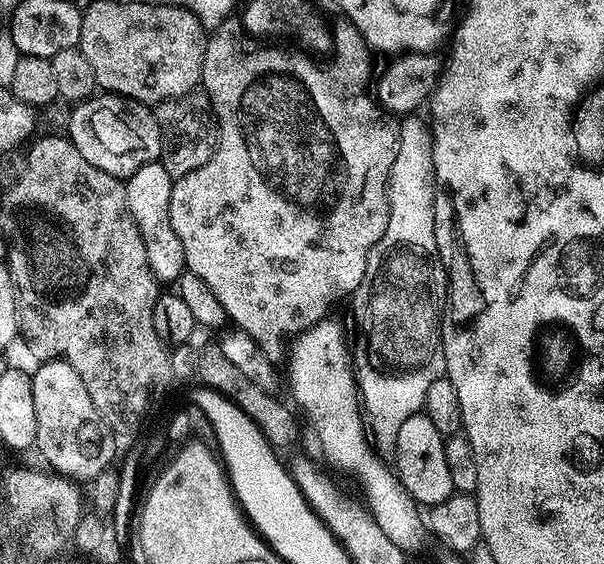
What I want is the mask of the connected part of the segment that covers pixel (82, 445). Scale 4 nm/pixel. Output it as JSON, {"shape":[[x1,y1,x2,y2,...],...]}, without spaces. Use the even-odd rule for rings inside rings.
{"shape":[[46,360,37,368,40,369,31,373,32,389,34,390,34,418,36,419,35,451,38,450,44,455,45,462,43,461,43,463,45,465,52,464,48,466,72,478,85,476,88,482,95,481,98,474,113,467,112,459,117,459,118,437,116,433,102,418,102,414,98,414,98,406,94,406,94,402,90,402,90,394,82,382,82,378,78,378,78,370,74,370,74,366,70,366,64,360]]}

